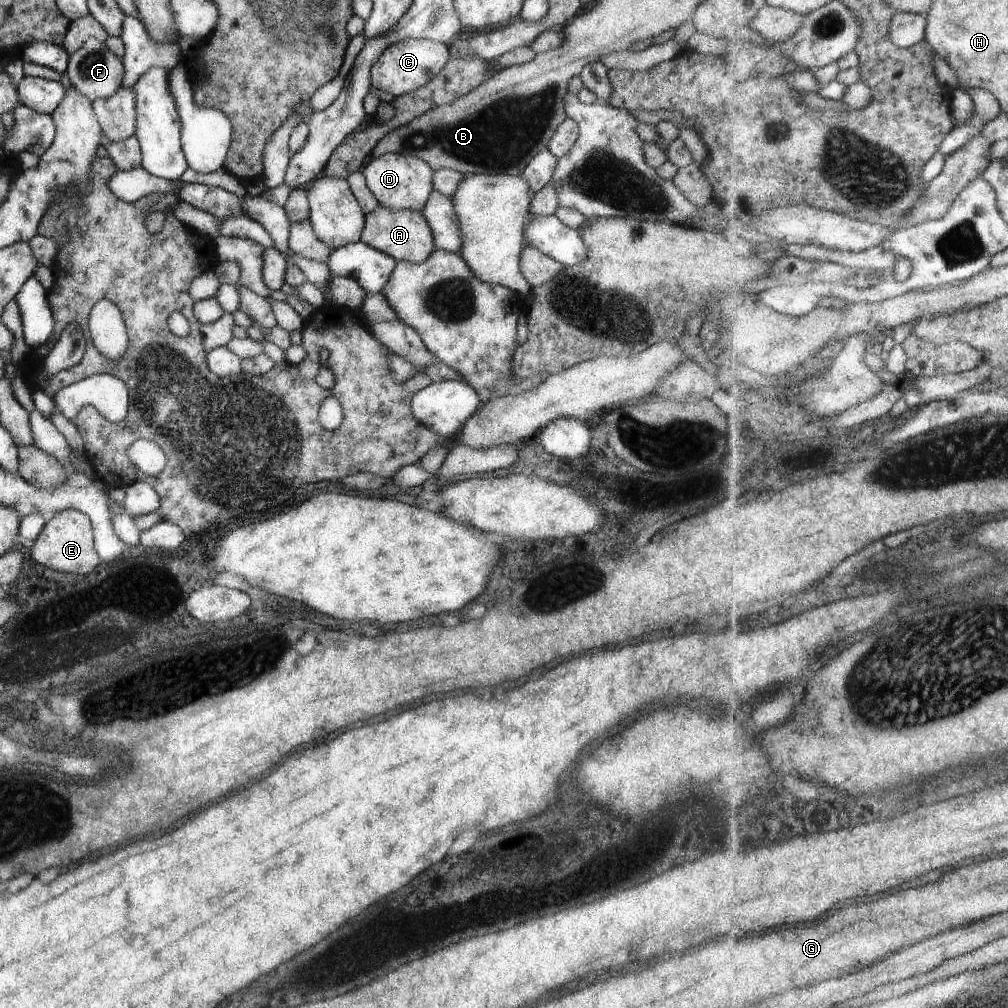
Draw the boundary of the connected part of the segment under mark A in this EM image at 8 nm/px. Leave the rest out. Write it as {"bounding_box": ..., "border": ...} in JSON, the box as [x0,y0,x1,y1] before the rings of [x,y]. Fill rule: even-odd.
{"bounding_box":[360,204,435,264],"border":[[[379,204],[371,213],[364,216],[360,240],[396,261],[407,261],[413,264],[423,262],[435,247],[430,226],[419,211],[391,210]]]}

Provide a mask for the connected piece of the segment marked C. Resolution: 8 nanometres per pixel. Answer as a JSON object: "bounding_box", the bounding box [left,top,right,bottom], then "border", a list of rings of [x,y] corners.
{"bounding_box":[370,39,449,97],"border":[[[403,39],[394,42],[384,48],[370,66],[370,86],[395,97],[411,92],[435,76],[449,57],[447,46],[431,39]]]}

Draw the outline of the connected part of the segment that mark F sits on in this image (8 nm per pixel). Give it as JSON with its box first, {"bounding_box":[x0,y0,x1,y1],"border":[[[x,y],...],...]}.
{"bounding_box":[64,37,124,102],"border":[[[89,37],[79,50],[68,55],[64,72],[70,86],[93,102],[110,97],[120,87],[124,68],[102,42]]]}

